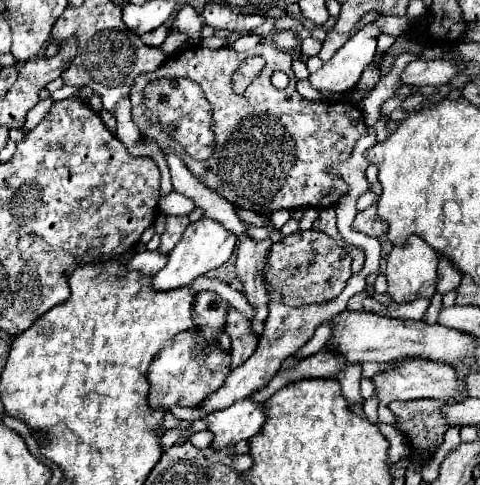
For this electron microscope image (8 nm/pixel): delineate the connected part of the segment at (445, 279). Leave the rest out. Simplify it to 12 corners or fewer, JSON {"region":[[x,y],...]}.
{"region":[[440,257],[438,291],[460,285],[462,273],[448,257]]}

